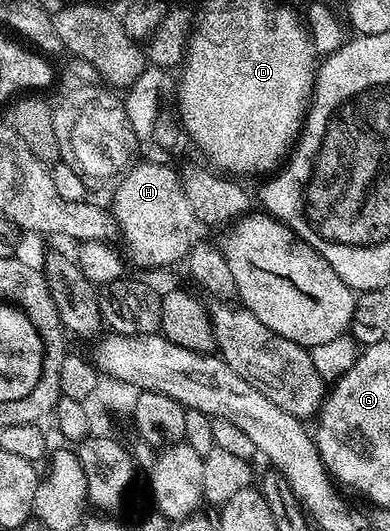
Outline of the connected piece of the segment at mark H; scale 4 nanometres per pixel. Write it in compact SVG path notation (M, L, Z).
M141 160L119 178L120 186L112 197L110 212L116 221L119 240L124 240L123 256L129 266L160 269L185 260L194 244L192 228L198 222L180 186L180 174L171 164L159 165Z

